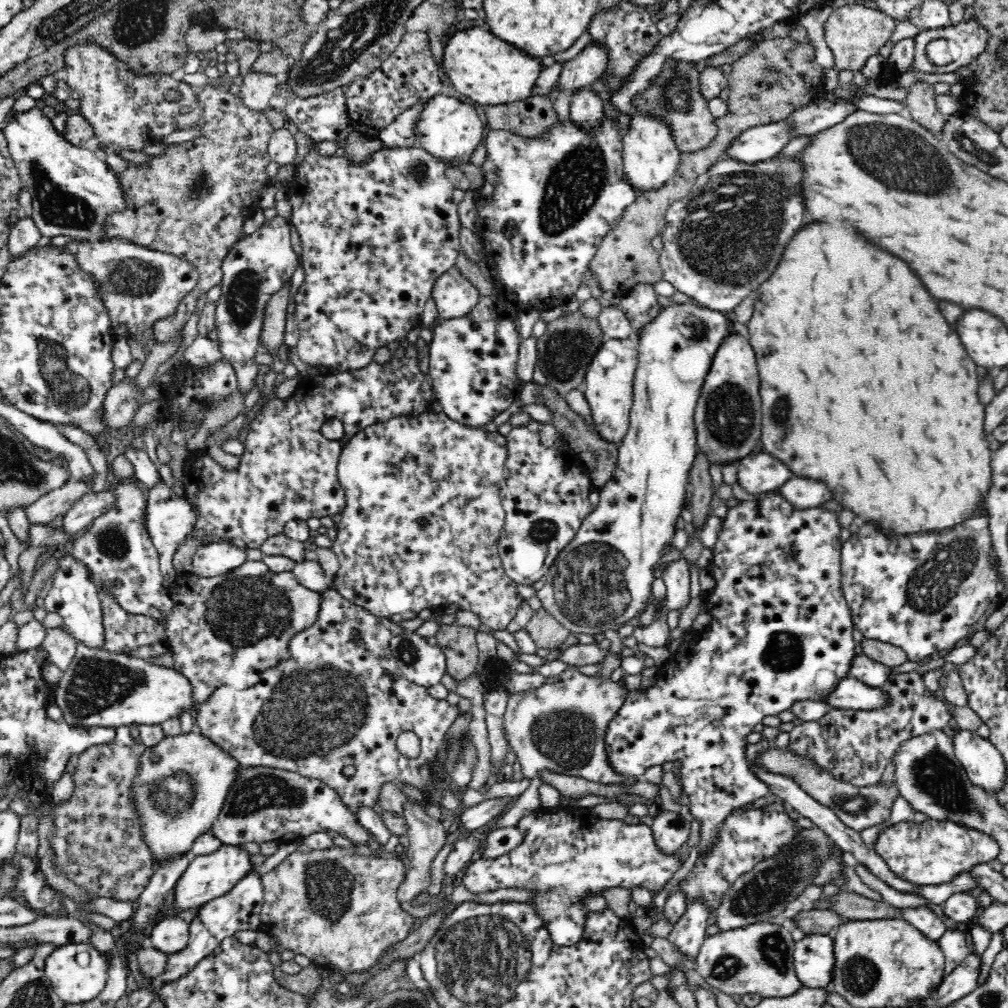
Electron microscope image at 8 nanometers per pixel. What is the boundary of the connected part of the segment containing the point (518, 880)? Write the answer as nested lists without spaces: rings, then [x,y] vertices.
[[[540,807],[534,813],[523,816],[518,824],[527,834],[526,840],[514,848],[512,852],[497,857],[484,857],[474,860],[464,873],[462,884],[474,894],[497,890],[499,888],[526,889],[535,892],[528,903],[540,909],[544,915],[550,935],[558,945],[576,944],[582,938],[583,926],[586,920],[585,900],[599,896],[602,889],[613,886],[622,888],[640,887],[650,892],[659,889],[669,881],[674,872],[684,864],[682,852],[668,853],[658,847],[658,842],[650,826],[649,820],[640,824],[624,824],[622,820],[605,820],[594,817],[591,809],[562,809],[556,807]]]

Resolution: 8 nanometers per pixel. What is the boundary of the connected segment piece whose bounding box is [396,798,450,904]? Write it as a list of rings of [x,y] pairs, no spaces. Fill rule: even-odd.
[[[407,798],[404,803],[404,818],[408,824],[409,832],[407,833],[408,838],[408,849],[406,856],[410,860],[410,865],[405,872],[405,877],[401,882],[396,897],[400,902],[406,902],[406,904],[416,904],[418,898],[422,894],[426,894],[432,886],[432,864],[434,864],[434,858],[436,854],[446,846],[449,840],[449,833],[446,833],[444,826],[439,820],[434,820],[430,816],[426,815],[424,811],[424,802],[418,802],[417,800],[411,800]]]

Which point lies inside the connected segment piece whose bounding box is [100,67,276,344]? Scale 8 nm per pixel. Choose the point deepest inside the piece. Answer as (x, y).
(192, 201)

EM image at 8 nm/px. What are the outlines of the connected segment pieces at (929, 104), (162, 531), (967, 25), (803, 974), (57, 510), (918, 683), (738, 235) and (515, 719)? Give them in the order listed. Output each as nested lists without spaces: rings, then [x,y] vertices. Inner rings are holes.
[[[917,81],[907,88],[906,104],[912,119],[938,140],[942,140],[942,132],[949,116],[938,110],[935,96],[932,85]]]
[[[159,476],[160,480],[146,492],[146,502],[143,510],[142,520],[145,533],[151,538],[159,554],[159,569],[164,575],[164,586],[174,580],[177,574],[172,566],[172,558],[178,544],[186,538],[190,532],[191,524],[195,521],[195,511],[184,496],[178,496],[166,484],[166,480]]]
[[[963,19],[956,25],[936,29],[925,29],[916,36],[916,50],[913,63],[907,68],[910,71],[928,72],[928,74],[948,74],[960,67],[967,66],[981,54],[986,44],[987,33],[975,21]],[[944,38],[949,46],[953,62],[944,66],[931,63],[926,55],[926,46],[932,40]]]
[[[829,933],[807,934],[795,942],[795,973],[804,988],[824,988],[832,983],[836,955],[834,938]]]
[[[94,472],[94,480],[87,482],[87,480],[77,480],[71,476],[66,480],[64,486],[43,494],[26,507],[28,522],[30,524],[34,521],[48,523],[56,516],[65,516],[74,502],[78,502],[82,496],[94,492],[97,477],[99,477],[97,472]]]
[[[890,671],[886,682],[880,685],[880,693],[886,697],[882,708],[858,710],[830,707],[820,720],[794,726],[789,733],[790,744],[785,747],[786,751],[810,765],[814,762],[834,780],[867,787],[882,780],[887,765],[910,738],[944,731],[954,720],[953,706],[944,700],[940,690],[928,690],[924,686],[924,677],[918,672]]]
[[[777,155],[758,164],[742,164],[721,158],[708,172],[698,176],[687,195],[682,200],[676,200],[666,212],[666,224],[661,231],[664,248],[659,254],[663,279],[704,308],[725,313],[732,311],[772,276],[776,270],[772,264],[782,260],[786,246],[804,226],[804,200],[798,192],[800,179],[801,164],[797,157]]]
[[[567,665],[564,671],[562,671],[557,676],[550,676],[546,678],[544,684],[540,686],[540,688],[528,690],[525,692],[520,692],[516,694],[510,694],[507,701],[507,710],[503,715],[504,725],[506,732],[509,732],[508,740],[509,745],[513,748],[513,753],[516,755],[516,759],[521,763],[521,770],[523,772],[523,776],[530,778],[534,778],[541,771],[550,770],[556,774],[564,774],[573,777],[580,777],[594,783],[600,784],[608,784],[608,783],[617,783],[618,781],[622,781],[622,783],[631,783],[635,781],[636,778],[628,778],[627,776],[618,776],[615,772],[610,769],[610,765],[608,765],[608,761],[606,761],[606,753],[604,753],[604,736],[606,736],[606,726],[610,724],[610,720],[618,714],[618,710],[622,708],[624,702],[627,698],[626,691],[620,685],[620,682],[613,682],[610,678],[604,680],[600,676],[588,676],[584,675],[578,670],[577,666]]]

